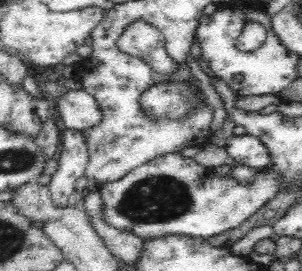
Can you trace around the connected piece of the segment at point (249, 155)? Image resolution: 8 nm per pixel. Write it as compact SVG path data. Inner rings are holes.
M246 133L230 136L227 139L225 148L234 163L253 167L258 172L271 163L267 146L257 137Z

